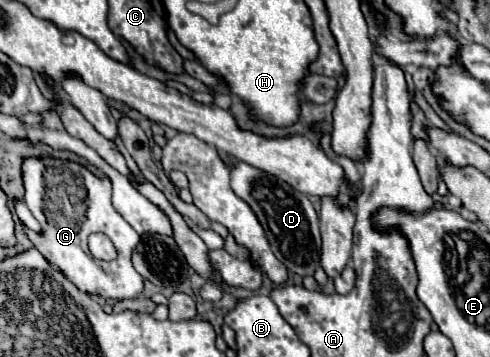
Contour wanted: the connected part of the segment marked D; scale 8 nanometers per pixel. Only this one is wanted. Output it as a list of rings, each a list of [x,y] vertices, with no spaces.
[[[222,153],[222,161],[230,167],[230,185],[234,193],[250,205],[254,215],[258,217],[272,253],[286,265],[288,271],[298,273],[300,277],[314,275],[316,267],[320,265],[320,229],[318,229],[318,215],[306,195],[288,187],[288,183],[268,175],[228,153]]]

